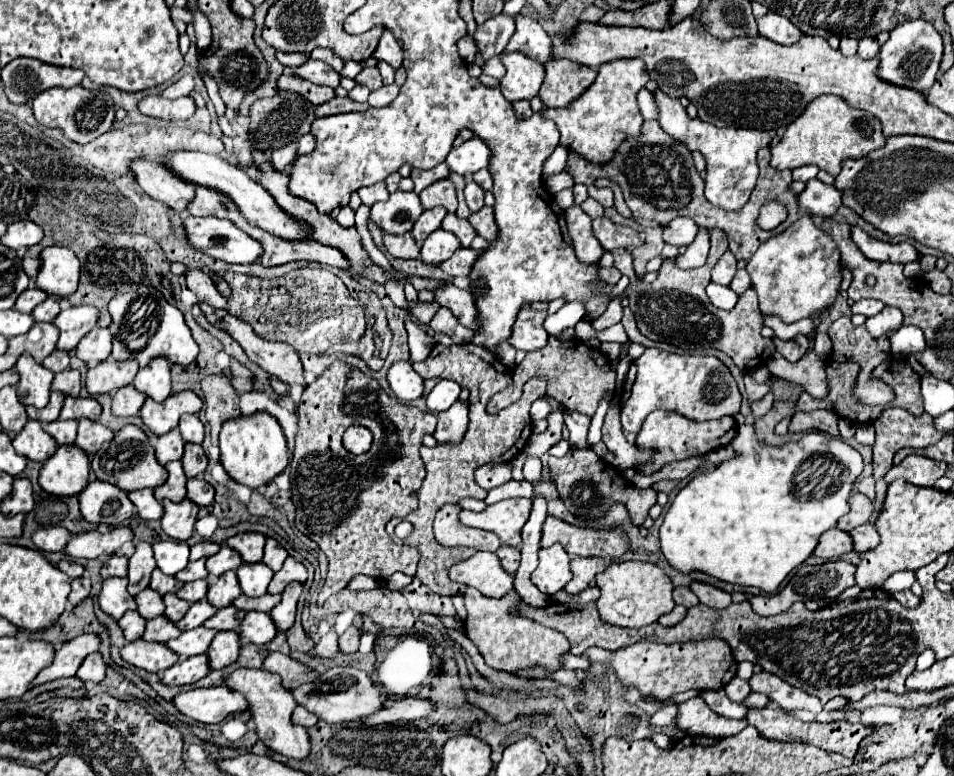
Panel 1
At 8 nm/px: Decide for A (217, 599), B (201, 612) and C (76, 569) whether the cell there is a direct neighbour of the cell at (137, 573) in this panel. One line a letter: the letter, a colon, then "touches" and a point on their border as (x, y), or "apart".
A: apart
B: apart
C: apart

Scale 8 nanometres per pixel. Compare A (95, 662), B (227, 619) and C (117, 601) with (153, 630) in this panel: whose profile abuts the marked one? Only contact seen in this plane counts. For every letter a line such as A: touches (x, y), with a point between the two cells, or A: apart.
A: apart
B: apart
C: apart

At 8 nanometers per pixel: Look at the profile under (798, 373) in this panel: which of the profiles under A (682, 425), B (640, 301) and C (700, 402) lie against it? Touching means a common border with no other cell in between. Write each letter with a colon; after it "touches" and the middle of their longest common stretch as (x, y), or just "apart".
A: apart
B: touches (770, 358)
C: apart

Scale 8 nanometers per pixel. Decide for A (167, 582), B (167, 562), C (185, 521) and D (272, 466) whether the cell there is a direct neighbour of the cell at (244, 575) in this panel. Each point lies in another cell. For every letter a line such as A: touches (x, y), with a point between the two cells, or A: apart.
A: apart
B: apart
C: apart
D: apart

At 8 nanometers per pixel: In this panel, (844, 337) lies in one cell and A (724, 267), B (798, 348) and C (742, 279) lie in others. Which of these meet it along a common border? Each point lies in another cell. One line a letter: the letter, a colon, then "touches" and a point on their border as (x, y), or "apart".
A: apart
B: apart
C: apart

